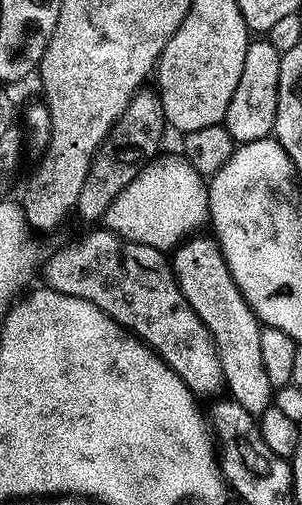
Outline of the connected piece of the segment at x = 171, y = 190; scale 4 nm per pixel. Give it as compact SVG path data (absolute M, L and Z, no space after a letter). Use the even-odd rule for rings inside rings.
M175 156L166 164L157 162L144 166L138 179L138 243L148 244L166 252L181 241L188 228L196 228L209 219L209 189L205 177L186 159Z

